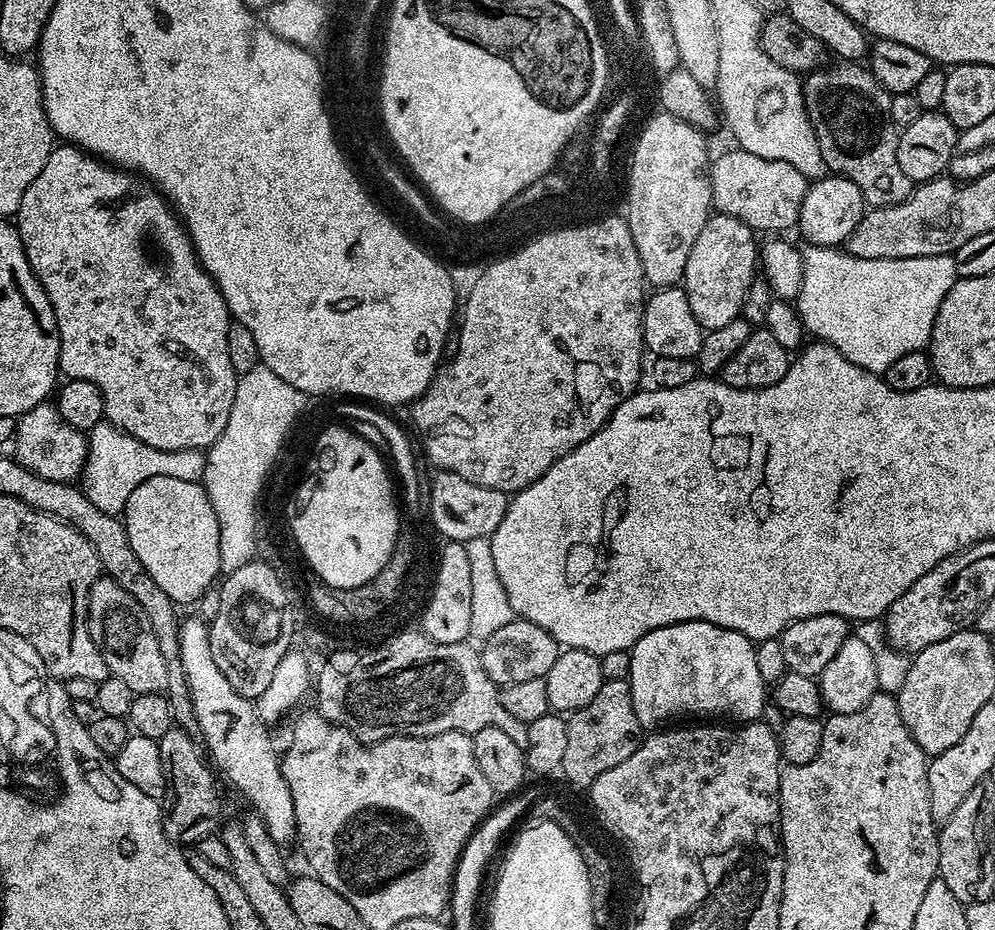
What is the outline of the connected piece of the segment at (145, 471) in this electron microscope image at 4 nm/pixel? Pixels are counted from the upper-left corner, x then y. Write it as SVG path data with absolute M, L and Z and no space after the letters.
M102 422L94 426L86 436L88 457L82 473L82 489L98 509L106 514L119 517L126 502L142 482L150 478L182 478L182 482L203 481L206 470L206 455L201 449L194 450L154 450L146 442L138 442L113 424Z

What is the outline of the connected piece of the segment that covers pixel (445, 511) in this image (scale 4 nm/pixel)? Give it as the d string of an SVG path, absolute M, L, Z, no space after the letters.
M437 471L435 475L432 480L432 524L445 536L443 539L465 542L474 538L491 538L506 514L509 493L466 482L466 478L453 472Z

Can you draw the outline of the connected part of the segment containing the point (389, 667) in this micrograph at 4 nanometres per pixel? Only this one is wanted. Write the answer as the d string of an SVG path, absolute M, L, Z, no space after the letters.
M423 631L416 632L400 632L397 636L389 638L385 644L380 644L377 648L368 648L365 652L359 652L356 648L341 647L335 652L327 653L324 665L321 666L320 672L314 676L314 696L316 692L316 704L320 715L325 716L332 724L338 725L339 728L350 730L350 734L358 737L363 744L377 744L379 740L385 740L391 736L433 736L434 734L446 734L447 732L467 732L469 734L478 730L486 730L493 728L494 730L502 730L505 734L516 743L519 748L526 746L526 730L528 725L518 722L518 718L511 716L504 707L498 695L498 686L490 678L490 674L486 674L486 670L482 666L482 658L479 651L474 647L471 648L471 643L465 642L462 644L443 644L442 642L434 642L428 636L425 636Z

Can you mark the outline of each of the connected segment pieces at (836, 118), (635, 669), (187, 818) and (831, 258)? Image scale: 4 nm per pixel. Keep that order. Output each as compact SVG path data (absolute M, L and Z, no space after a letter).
M832 63L836 64L821 66L816 71L807 73L802 80L804 105L829 173L843 174L850 182L854 182L854 186L862 190L862 198L868 208L885 208L891 204L902 204L912 192L914 182L906 178L906 174L902 174L902 166L898 166L900 132L890 118L892 96L882 85L876 83L871 71L863 63Z
M691 620L685 624L671 624L670 626L662 626L658 630L650 630L650 634L643 636L630 651L632 657L630 658L630 674L627 682L630 686L632 701L634 702L634 714L638 714L638 722L641 729L659 729L661 726L672 722L667 722L667 720L672 720L675 716L700 716L696 718L711 718L716 722L756 722L763 717L760 715L764 712L764 700L766 704L766 682L762 678L762 674L758 674L756 644L734 630L726 630L722 626L711 624L710 622L702 622L701 620Z
M173 726L172 728L168 729L166 734L161 736L160 740L158 741L158 754L162 754L162 770L166 774L166 778L168 779L168 794L166 797L166 807L163 809L164 813L164 833L166 834L166 838L170 838L170 842L174 842L175 844L181 846L195 846L199 840L202 838L206 838L207 836L213 835L221 827L222 819L220 820L220 815L223 814L224 808L220 805L220 788L216 785L216 780L218 781L217 773L214 771L213 765L209 763L206 759L205 753L202 751L201 745L199 743L196 744L194 741L193 733L185 731L184 728L179 726Z
M805 243L800 248L802 258L802 286L794 301L800 314L805 333L817 341L834 346L842 358L862 366L862 370L882 374L890 362L902 358L902 354L923 352L932 337L934 318L942 298L958 279L956 257L919 256L918 258L854 258L847 250L839 247L823 248Z

